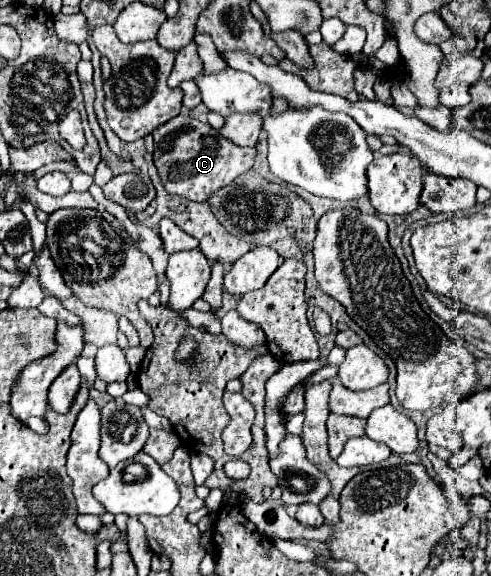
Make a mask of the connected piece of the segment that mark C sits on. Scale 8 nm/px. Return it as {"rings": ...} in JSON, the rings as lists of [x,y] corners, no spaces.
{"rings":[[[177,115],[175,119],[159,125],[153,131],[153,139],[155,167],[163,187],[167,193],[185,197],[189,201],[209,201],[215,189],[223,189],[233,179],[249,171],[257,153],[255,147],[231,145],[231,141],[227,141],[227,137],[223,137],[217,129],[211,129],[211,125],[183,115]]]}

